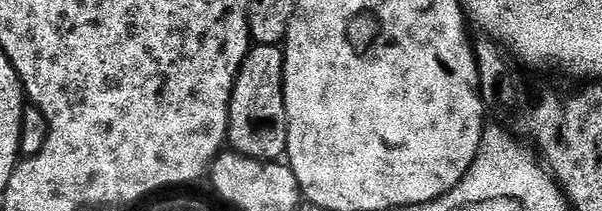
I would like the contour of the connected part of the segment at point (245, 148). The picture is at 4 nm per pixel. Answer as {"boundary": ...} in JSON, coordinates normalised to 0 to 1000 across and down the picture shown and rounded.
{"boundary":[[[422,213],[405,280],[382,474],[379,668],[387,720],[427,763],[473,749],[478,697],[478,545],[472,488],[473,275],[473,246],[460,213]]]}

